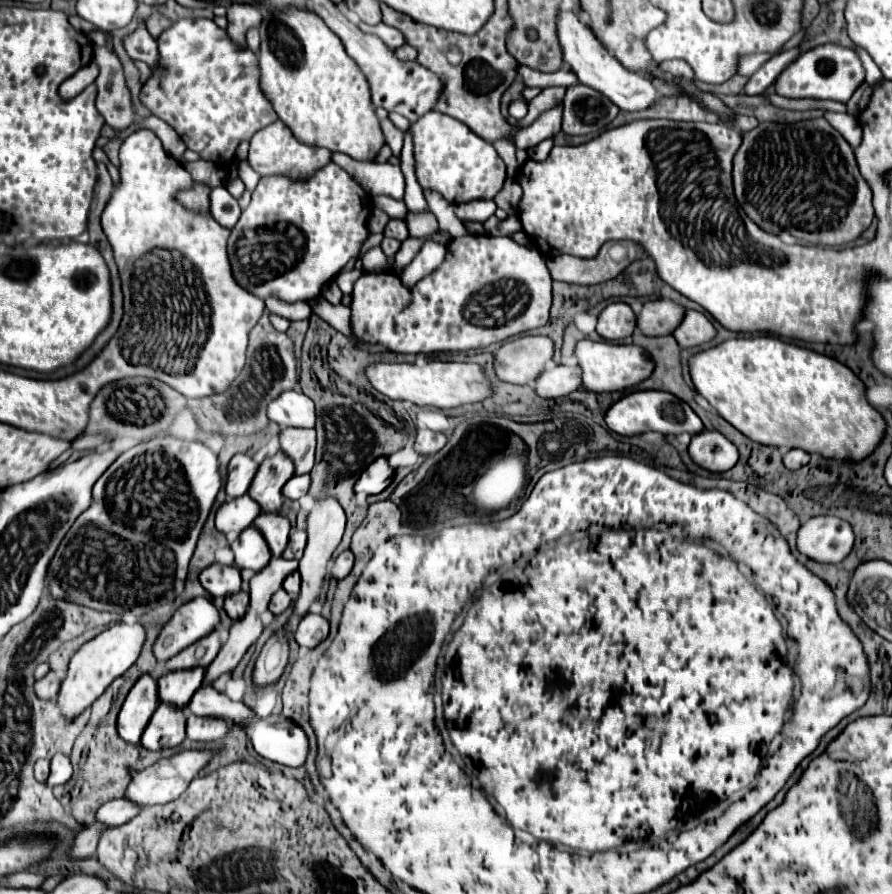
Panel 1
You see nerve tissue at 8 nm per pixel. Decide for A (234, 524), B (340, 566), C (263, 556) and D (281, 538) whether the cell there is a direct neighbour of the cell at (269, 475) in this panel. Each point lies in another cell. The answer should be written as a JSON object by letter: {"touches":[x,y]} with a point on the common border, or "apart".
{"A":{"touches":[254,500]},"B":"apart","C":"apart","D":{"touches":[269,512]}}

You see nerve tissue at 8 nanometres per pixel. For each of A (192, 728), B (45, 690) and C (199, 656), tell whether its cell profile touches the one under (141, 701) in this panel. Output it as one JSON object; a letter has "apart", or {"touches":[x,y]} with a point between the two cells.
{"A":"apart","B":"apart","C":"apart"}

